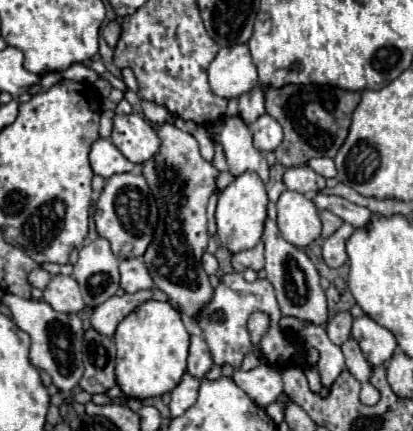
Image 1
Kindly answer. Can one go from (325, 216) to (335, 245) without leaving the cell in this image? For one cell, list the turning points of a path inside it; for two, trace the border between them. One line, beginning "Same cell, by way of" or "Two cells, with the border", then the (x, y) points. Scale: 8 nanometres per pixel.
Two cells, with the border (322, 240), (327, 240), (332, 236), (343, 223)

